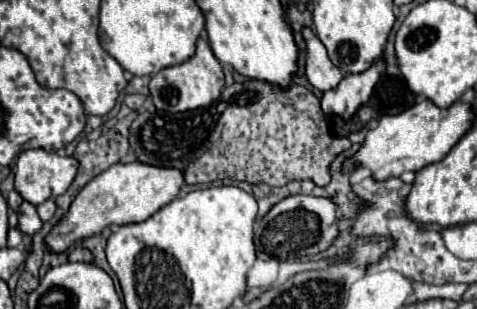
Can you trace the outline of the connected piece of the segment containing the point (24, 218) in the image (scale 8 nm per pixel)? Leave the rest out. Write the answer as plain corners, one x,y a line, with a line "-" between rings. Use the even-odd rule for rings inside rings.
22,203
20,209
18,209
18,229
26,235
34,235
42,229
42,221
36,213
36,207
30,205
30,203

